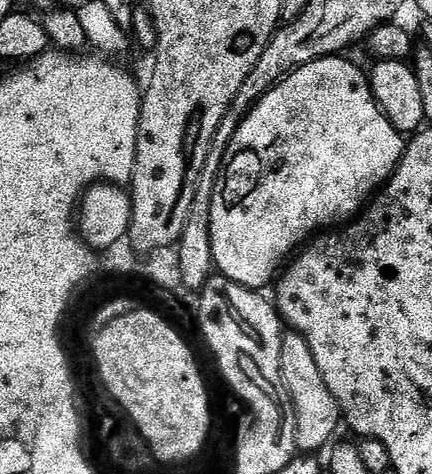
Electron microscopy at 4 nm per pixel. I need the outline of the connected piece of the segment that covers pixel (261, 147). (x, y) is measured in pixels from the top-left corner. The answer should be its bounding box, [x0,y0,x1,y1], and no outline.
[211,55,404,290]

